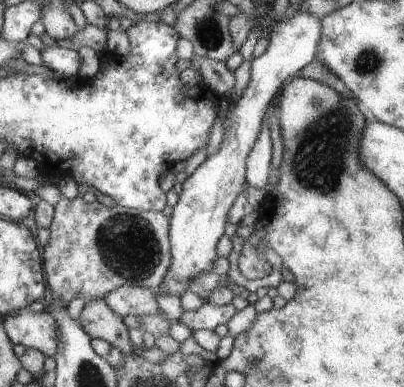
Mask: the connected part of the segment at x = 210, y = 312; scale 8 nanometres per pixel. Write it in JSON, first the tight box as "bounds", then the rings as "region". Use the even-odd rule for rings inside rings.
{"bounds":[179,301,232,331],"region":[[[205,301],[193,313],[184,313],[179,321],[190,331],[200,329],[223,331],[228,323],[230,323],[232,313],[231,304],[220,306]]]}

